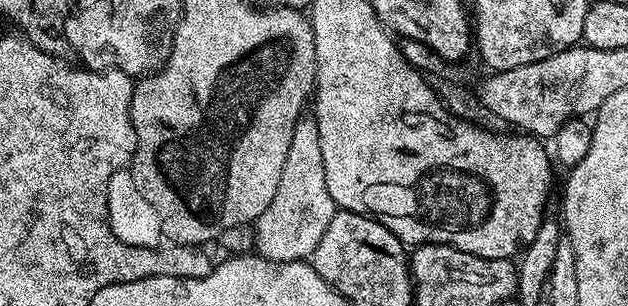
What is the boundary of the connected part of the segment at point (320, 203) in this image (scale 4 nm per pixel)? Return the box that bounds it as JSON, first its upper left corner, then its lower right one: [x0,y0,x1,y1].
[255,115,337,263]

